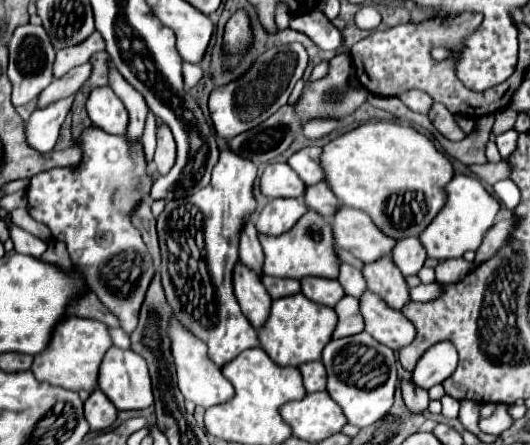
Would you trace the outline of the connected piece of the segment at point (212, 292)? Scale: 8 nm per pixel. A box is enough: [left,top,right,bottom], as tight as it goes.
[157,149,259,367]

